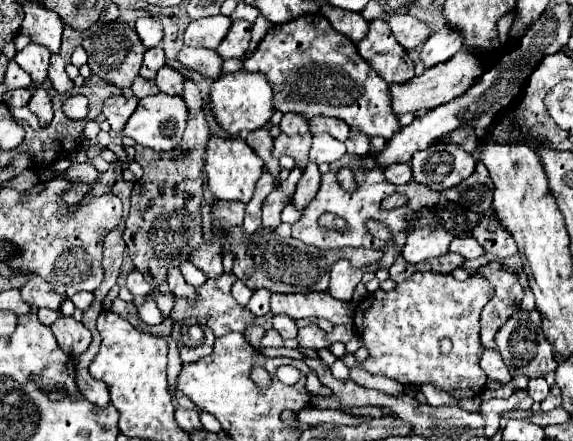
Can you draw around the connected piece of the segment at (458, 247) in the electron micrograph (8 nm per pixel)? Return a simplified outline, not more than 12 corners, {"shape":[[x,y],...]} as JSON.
{"shape":[[474,237],[452,239],[450,251],[464,259],[484,253]]}

